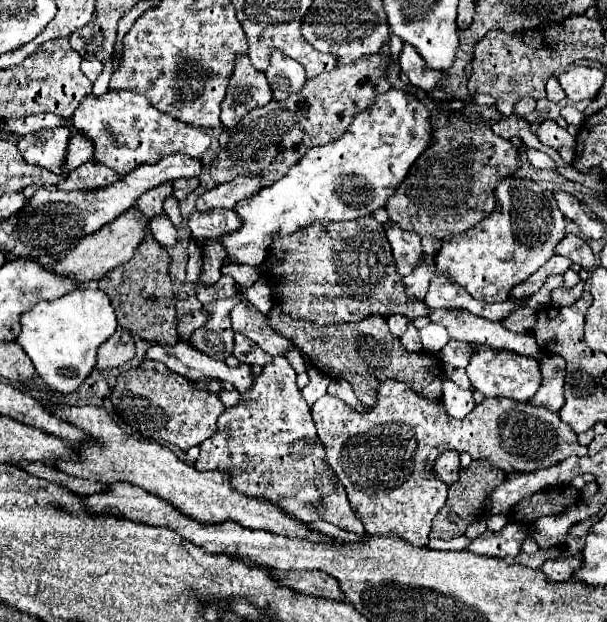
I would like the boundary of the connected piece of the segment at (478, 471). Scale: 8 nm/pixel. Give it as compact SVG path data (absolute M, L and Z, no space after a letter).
M473 460L469 468L461 468L459 472L459 480L455 484L449 486L449 498L447 504L441 508L441 512L437 512L437 516L433 518L433 526L429 532L429 538L441 538L441 540L451 540L455 536L465 534L465 528L475 522L477 518L481 518L481 514L487 512L485 508L485 500L487 496L505 480L505 472L501 472L499 468L493 468L489 462L485 460Z

